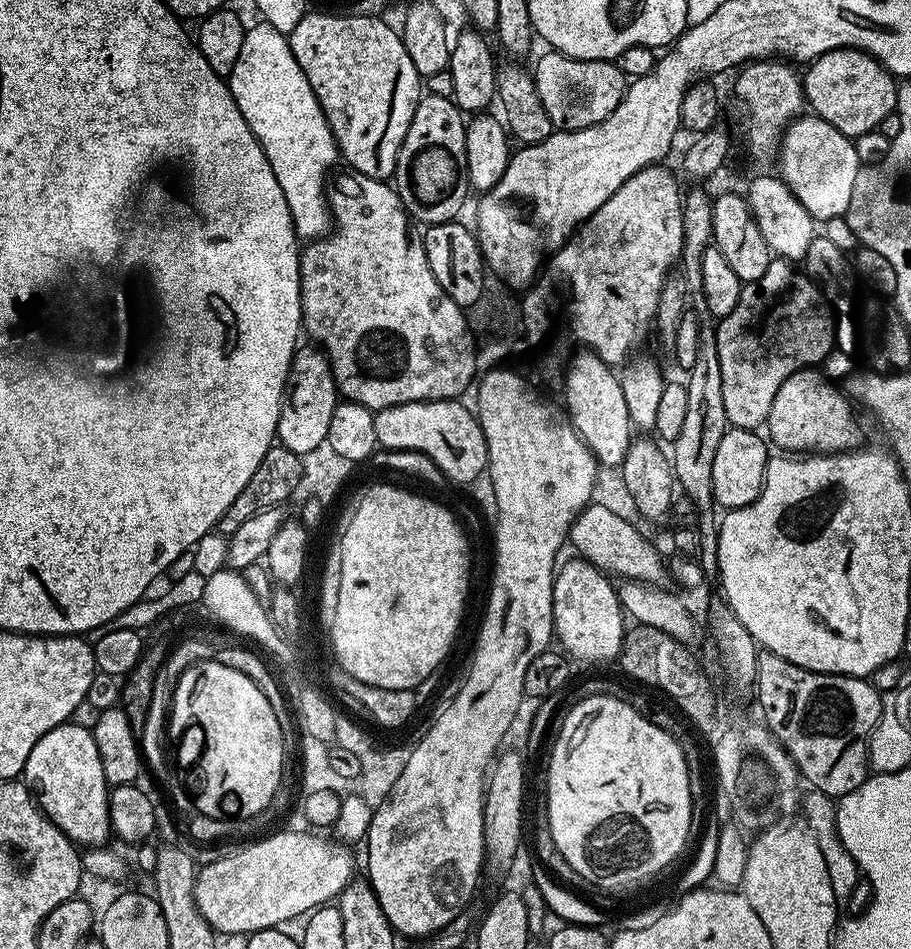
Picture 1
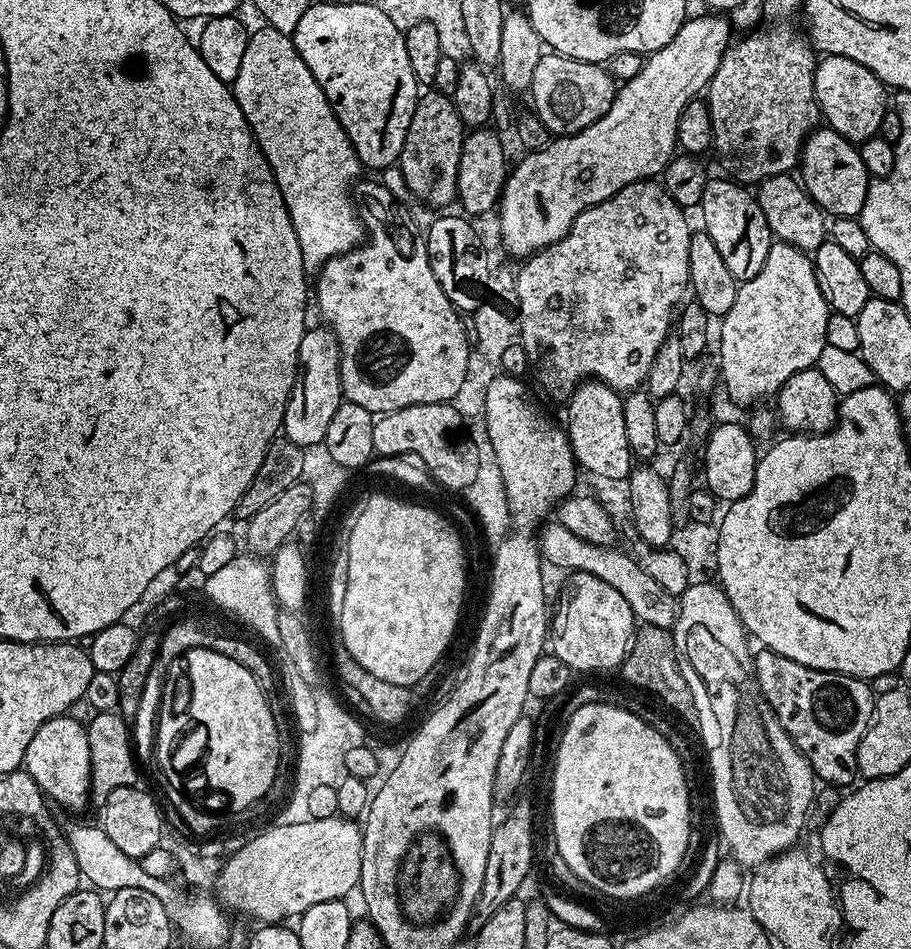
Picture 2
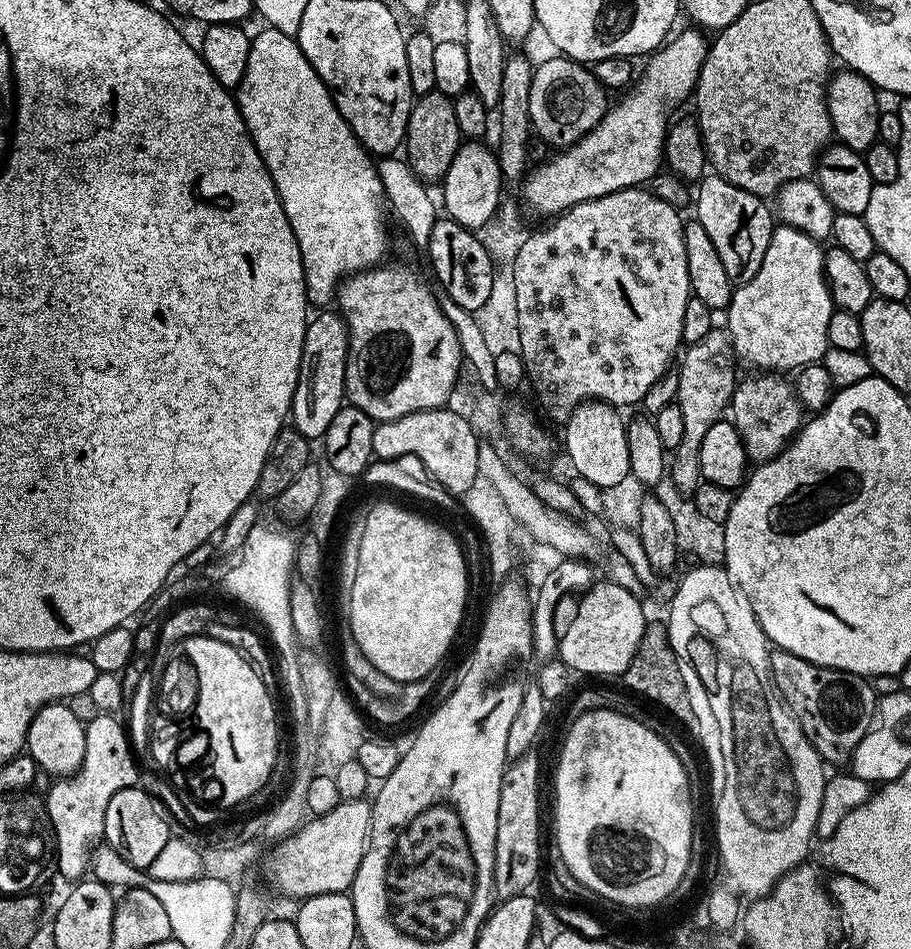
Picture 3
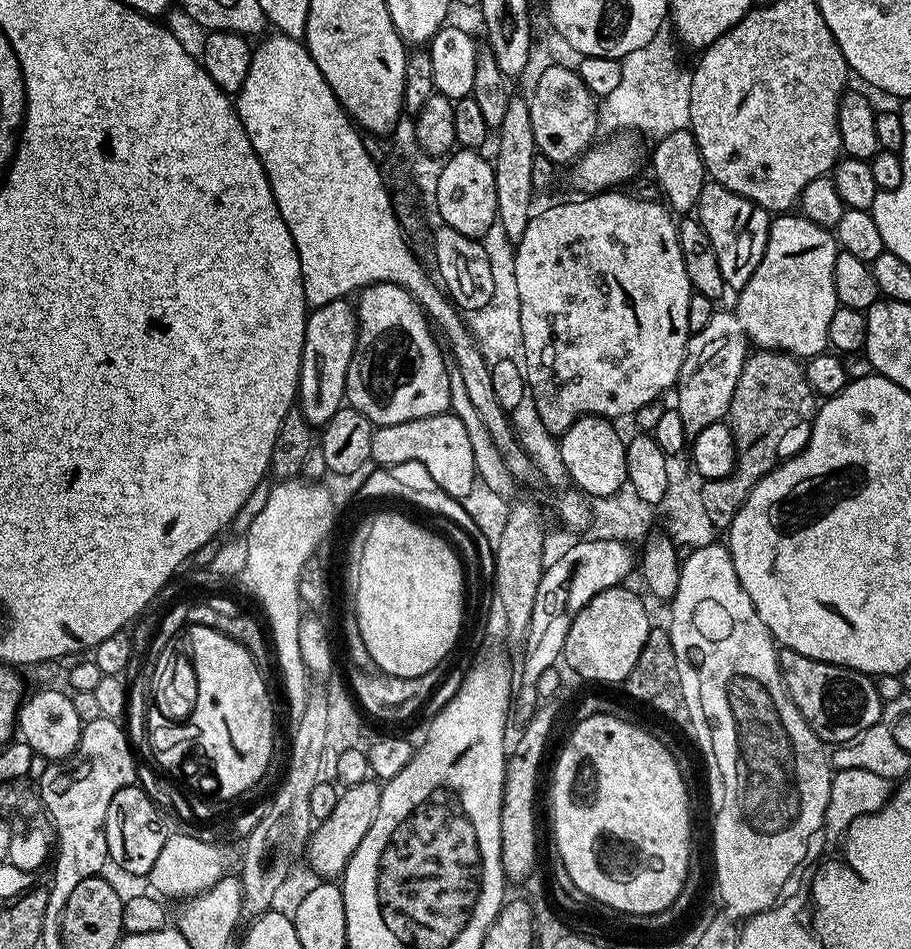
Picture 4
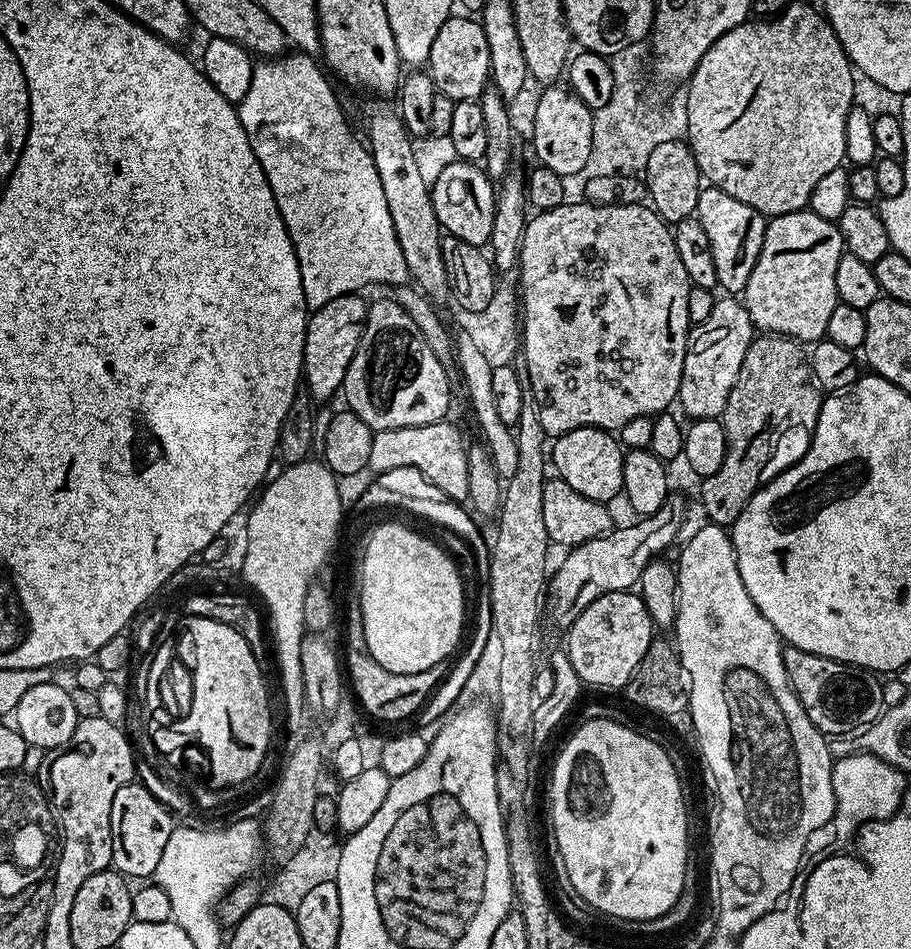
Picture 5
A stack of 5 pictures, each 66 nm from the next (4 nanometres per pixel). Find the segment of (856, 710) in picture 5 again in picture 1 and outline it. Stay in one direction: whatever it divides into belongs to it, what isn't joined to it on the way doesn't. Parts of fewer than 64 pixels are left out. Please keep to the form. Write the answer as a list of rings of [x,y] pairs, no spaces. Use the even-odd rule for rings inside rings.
[[[761,651],[757,658],[754,692],[760,695],[763,723],[776,735],[776,741],[796,763],[796,769],[813,789],[839,798],[858,790],[870,775],[868,738],[872,727],[880,721],[882,696],[867,679],[858,676],[837,676],[830,672],[811,672],[778,654]]]

